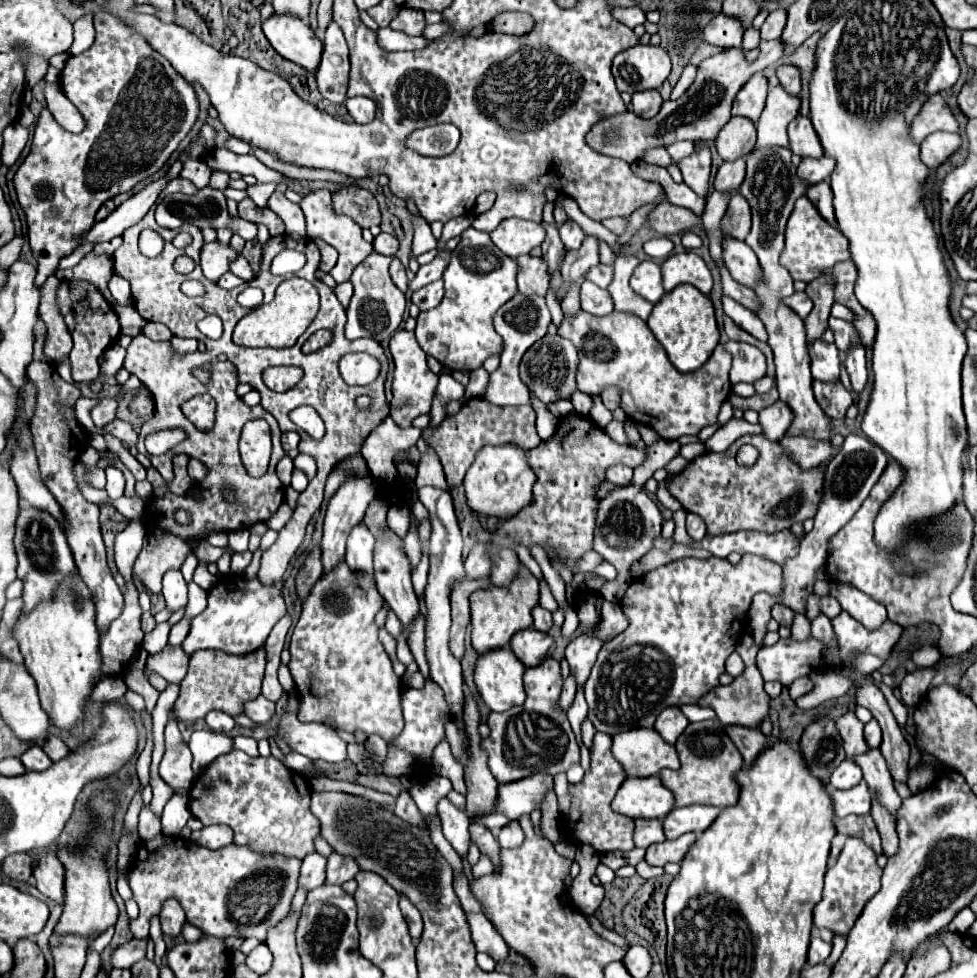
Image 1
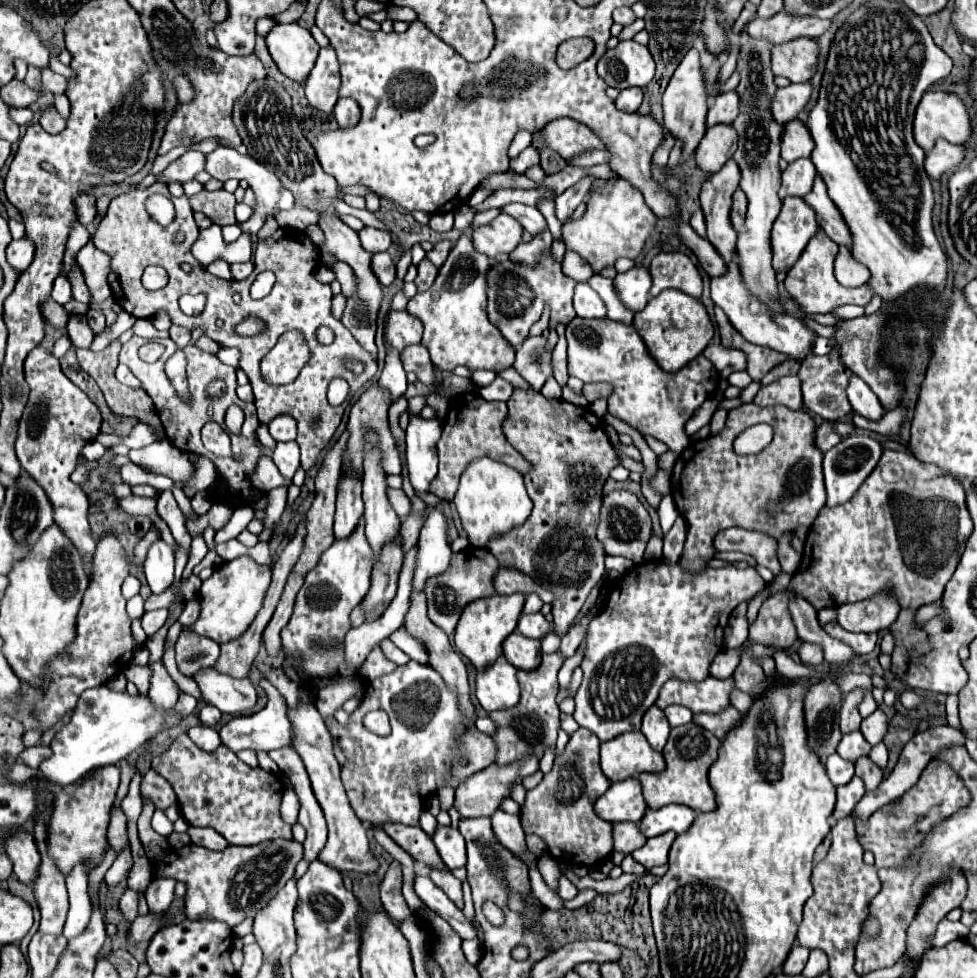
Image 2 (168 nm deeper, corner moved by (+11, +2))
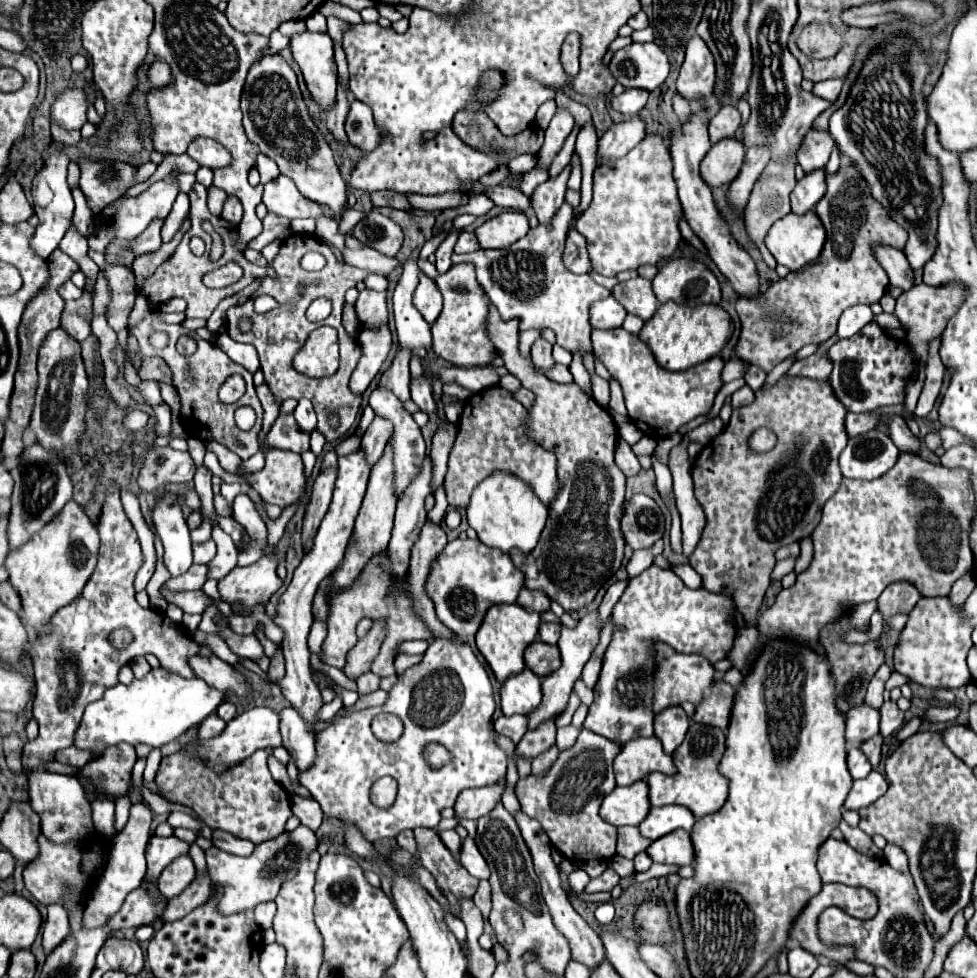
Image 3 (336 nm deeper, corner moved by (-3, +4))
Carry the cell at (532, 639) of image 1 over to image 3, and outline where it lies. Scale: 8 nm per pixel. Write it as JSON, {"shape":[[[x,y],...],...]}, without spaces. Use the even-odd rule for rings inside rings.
{"shape":[[[540,640],[532,642],[526,648],[524,660],[526,660],[526,668],[530,668],[540,678],[544,678],[544,676],[552,674],[556,668],[560,668],[558,646],[548,646],[548,644],[540,642]]]}

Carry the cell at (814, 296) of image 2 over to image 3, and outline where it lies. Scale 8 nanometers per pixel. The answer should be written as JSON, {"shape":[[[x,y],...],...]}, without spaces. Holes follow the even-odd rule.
{"shape":[[[852,164],[840,166],[836,174],[826,176],[826,186],[828,190],[824,198],[816,204],[816,214],[826,228],[826,244],[820,260],[774,282],[760,298],[740,298],[736,302],[736,312],[742,322],[736,352],[744,362],[756,364],[764,372],[770,372],[776,364],[790,354],[796,354],[806,344],[826,342],[836,332],[838,318],[846,308],[854,304],[878,302],[888,290],[888,274],[884,268],[880,268],[880,264],[876,264],[872,244],[888,244],[904,250],[908,240],[904,228],[890,220],[888,212],[884,212],[884,208],[872,200],[868,186],[864,180],[860,180],[860,172],[856,172]],[[764,302],[772,304],[776,312],[782,310],[788,316],[788,324],[780,326],[780,334],[778,324],[768,324],[764,320]]]}

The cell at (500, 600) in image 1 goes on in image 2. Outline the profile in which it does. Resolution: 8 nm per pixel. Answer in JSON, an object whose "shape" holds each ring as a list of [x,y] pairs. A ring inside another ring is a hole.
{"shape":[[[520,592],[510,596],[494,594],[490,598],[478,598],[464,608],[460,622],[456,626],[454,644],[476,666],[476,670],[484,670],[502,654],[502,642],[506,640],[506,636],[510,636],[516,630],[524,602],[526,602],[526,596]]]}

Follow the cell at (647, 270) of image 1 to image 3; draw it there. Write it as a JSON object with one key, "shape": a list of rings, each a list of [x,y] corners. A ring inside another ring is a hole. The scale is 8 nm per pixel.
{"shape":[[[632,278],[612,288],[612,296],[626,308],[628,314],[640,316],[644,322],[656,312],[658,300],[652,290],[652,282],[646,278]],[[620,296],[620,298],[618,298]]]}

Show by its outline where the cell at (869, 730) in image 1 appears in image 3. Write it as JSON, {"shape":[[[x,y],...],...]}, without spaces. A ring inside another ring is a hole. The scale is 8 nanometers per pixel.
{"shape":[[[888,700],[888,702],[882,704],[880,716],[882,716],[880,718],[880,734],[884,738],[896,734],[902,728],[902,724],[904,724],[904,712],[896,706],[894,700]]]}

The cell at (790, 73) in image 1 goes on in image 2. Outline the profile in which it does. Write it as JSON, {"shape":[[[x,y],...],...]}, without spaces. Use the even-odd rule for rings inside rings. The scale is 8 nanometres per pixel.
{"shape":[[[796,38],[772,48],[774,76],[784,76],[790,82],[808,82],[816,70],[816,60],[818,44],[812,38]]]}

